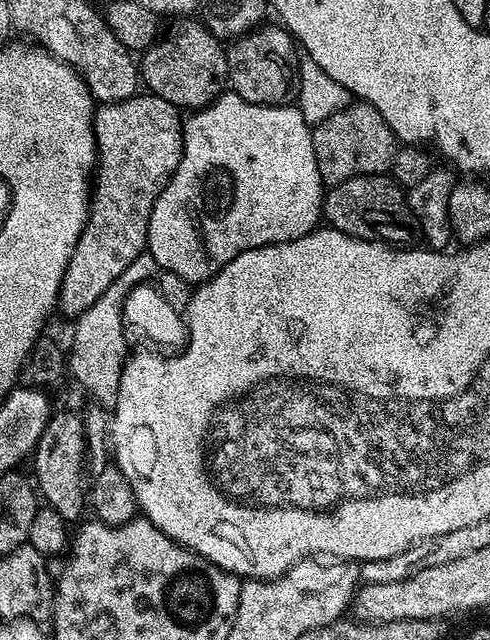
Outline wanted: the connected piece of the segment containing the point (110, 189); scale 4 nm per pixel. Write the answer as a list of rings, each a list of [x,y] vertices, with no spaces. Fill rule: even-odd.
[[[138,92],[122,102],[109,102],[94,109],[93,138],[97,141],[97,165],[89,218],[61,281],[59,310],[69,320],[87,312],[131,260],[146,253],[153,205],[167,188],[175,168],[179,168],[185,143],[183,118],[178,107],[167,100]]]

